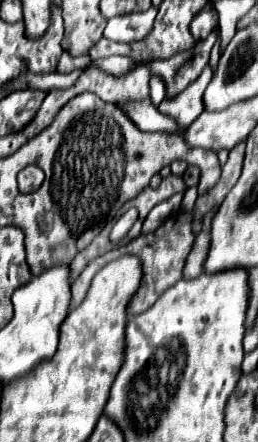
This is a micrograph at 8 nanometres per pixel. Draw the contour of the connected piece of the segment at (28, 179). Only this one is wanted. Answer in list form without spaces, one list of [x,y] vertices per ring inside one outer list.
[[[27,166],[17,175],[18,188],[22,193],[32,193],[43,183],[43,171],[37,166]]]

